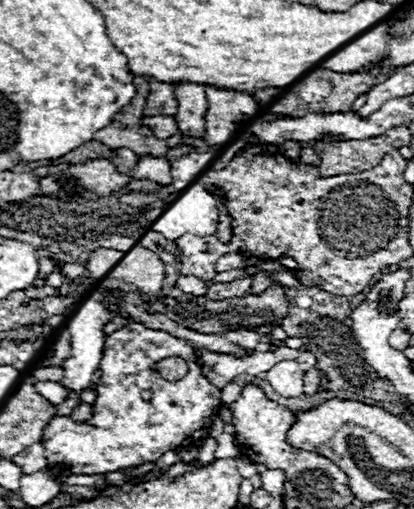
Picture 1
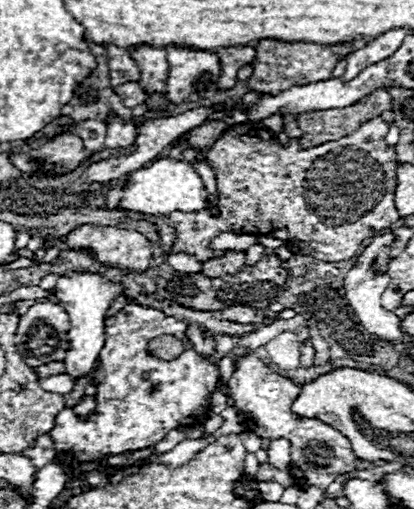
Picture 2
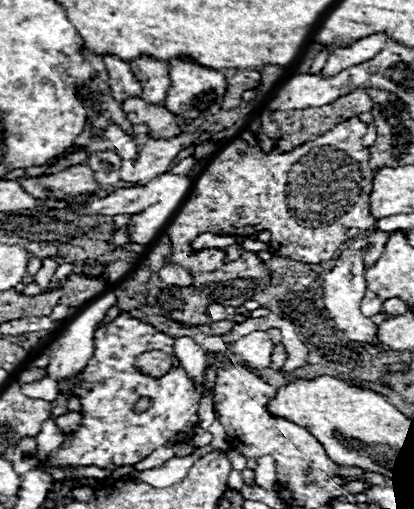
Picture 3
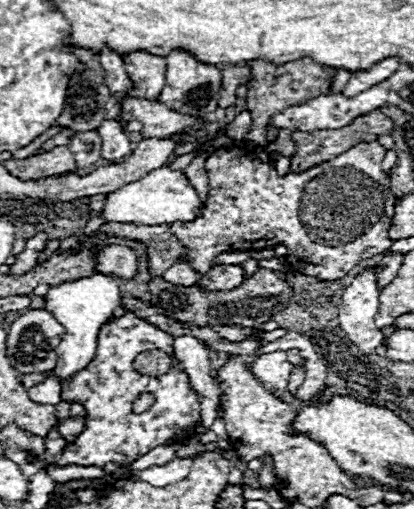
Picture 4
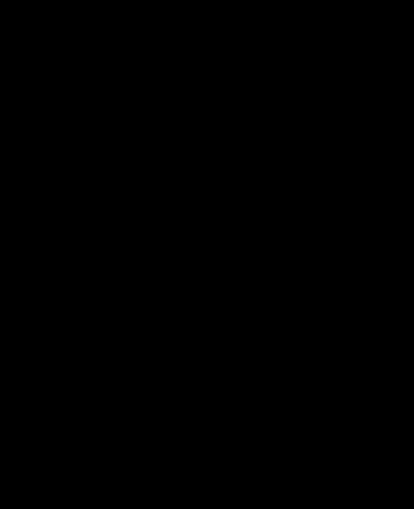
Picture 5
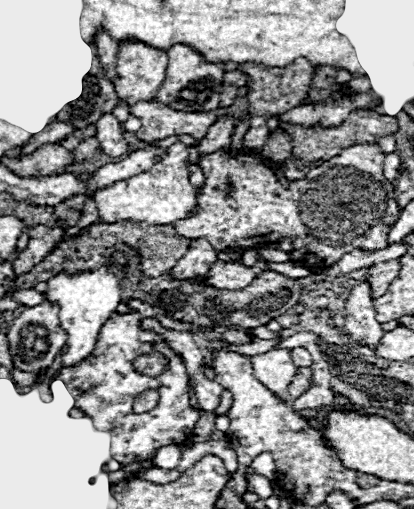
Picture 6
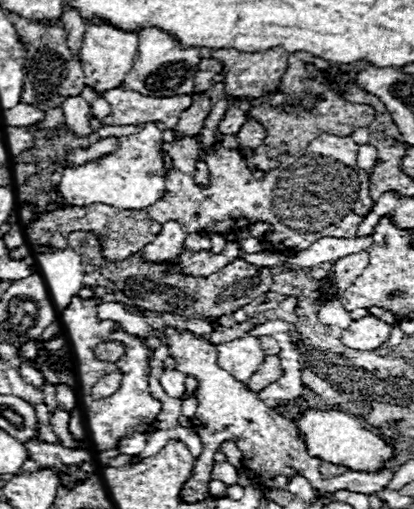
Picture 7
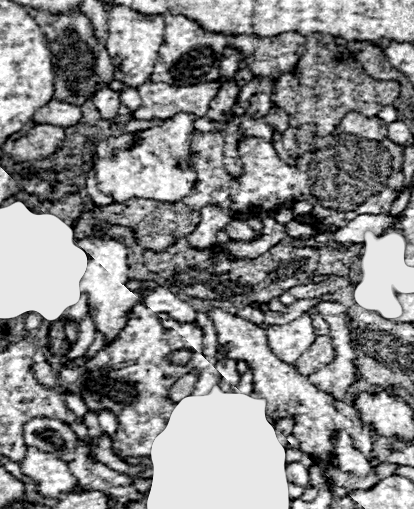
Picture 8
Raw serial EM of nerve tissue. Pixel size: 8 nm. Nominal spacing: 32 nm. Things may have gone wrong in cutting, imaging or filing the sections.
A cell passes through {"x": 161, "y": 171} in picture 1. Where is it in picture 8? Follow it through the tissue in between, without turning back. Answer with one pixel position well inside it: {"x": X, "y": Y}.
{"x": 108, "y": 103}

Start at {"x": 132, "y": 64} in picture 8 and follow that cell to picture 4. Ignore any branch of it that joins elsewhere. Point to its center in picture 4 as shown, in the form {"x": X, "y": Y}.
{"x": 148, "y": 71}

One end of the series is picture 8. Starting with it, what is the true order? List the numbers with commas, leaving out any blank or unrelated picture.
8, 7, 6, 4, 3, 2, 1

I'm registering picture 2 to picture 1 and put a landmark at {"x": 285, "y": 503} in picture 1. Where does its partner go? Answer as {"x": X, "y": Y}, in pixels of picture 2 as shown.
{"x": 291, "y": 473}

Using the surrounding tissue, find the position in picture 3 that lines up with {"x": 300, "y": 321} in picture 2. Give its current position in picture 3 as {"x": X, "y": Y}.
{"x": 273, "y": 320}

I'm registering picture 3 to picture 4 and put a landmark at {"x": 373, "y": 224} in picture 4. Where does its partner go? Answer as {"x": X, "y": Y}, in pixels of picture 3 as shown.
{"x": 354, "y": 203}

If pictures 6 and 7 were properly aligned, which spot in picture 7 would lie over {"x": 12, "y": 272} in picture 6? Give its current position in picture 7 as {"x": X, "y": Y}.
{"x": 1, "y": 246}

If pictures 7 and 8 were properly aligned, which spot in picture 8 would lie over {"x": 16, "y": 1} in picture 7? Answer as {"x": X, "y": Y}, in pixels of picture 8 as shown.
{"x": 42, "y": 0}

